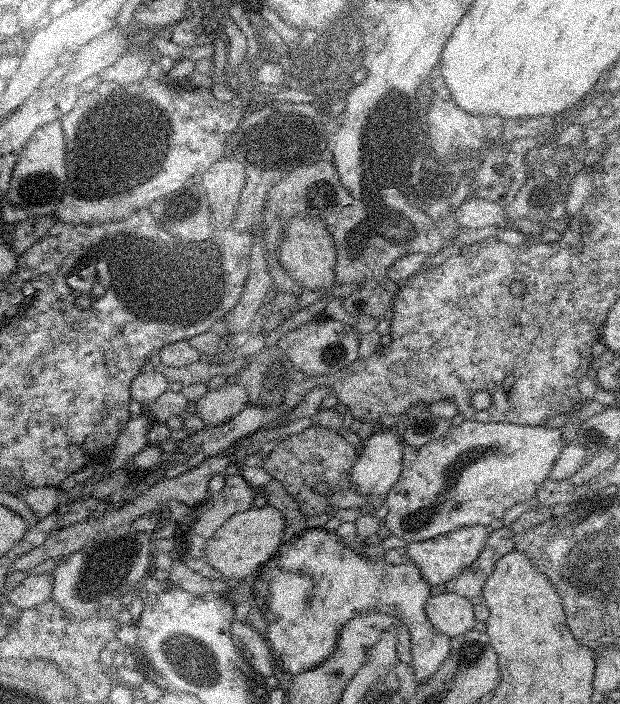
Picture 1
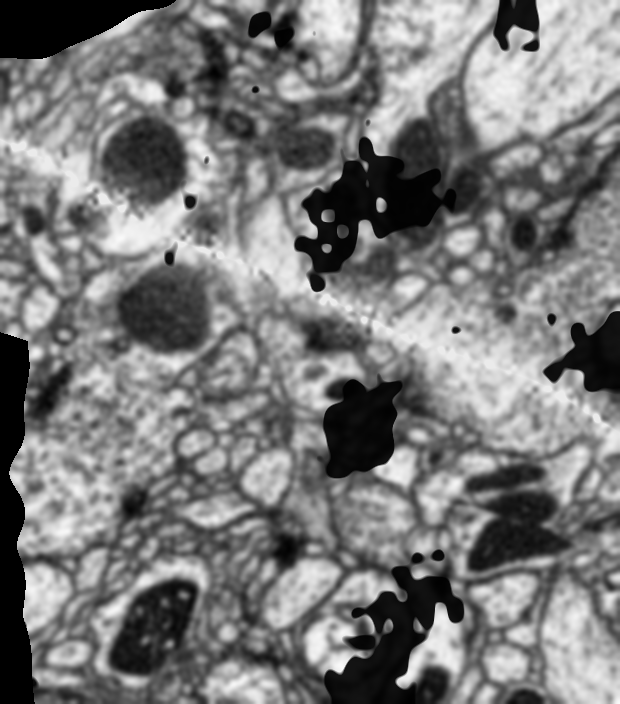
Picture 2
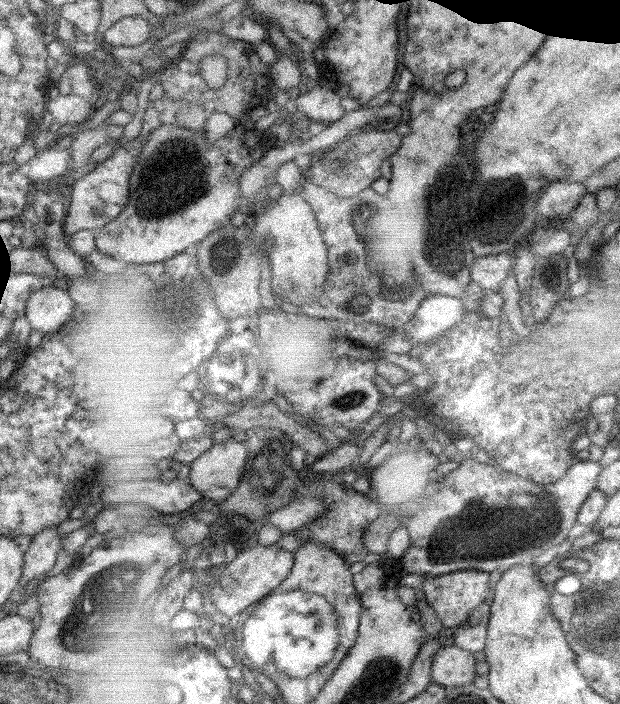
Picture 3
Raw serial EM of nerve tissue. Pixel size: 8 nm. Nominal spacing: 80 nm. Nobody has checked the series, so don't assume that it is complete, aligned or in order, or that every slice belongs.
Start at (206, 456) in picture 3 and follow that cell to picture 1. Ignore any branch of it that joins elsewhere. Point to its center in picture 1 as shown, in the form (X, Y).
(217, 407)

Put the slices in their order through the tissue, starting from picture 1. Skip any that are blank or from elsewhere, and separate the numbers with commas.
1, 2, 3

